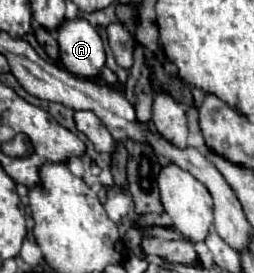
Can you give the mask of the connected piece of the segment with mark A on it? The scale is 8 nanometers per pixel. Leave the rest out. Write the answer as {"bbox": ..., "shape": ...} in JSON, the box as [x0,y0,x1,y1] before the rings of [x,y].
{"bbox":[58,18,106,80],"shape":[[[82,18],[66,20],[58,28],[60,62],[64,68],[84,80],[100,78],[106,66],[104,44],[98,32]]]}

